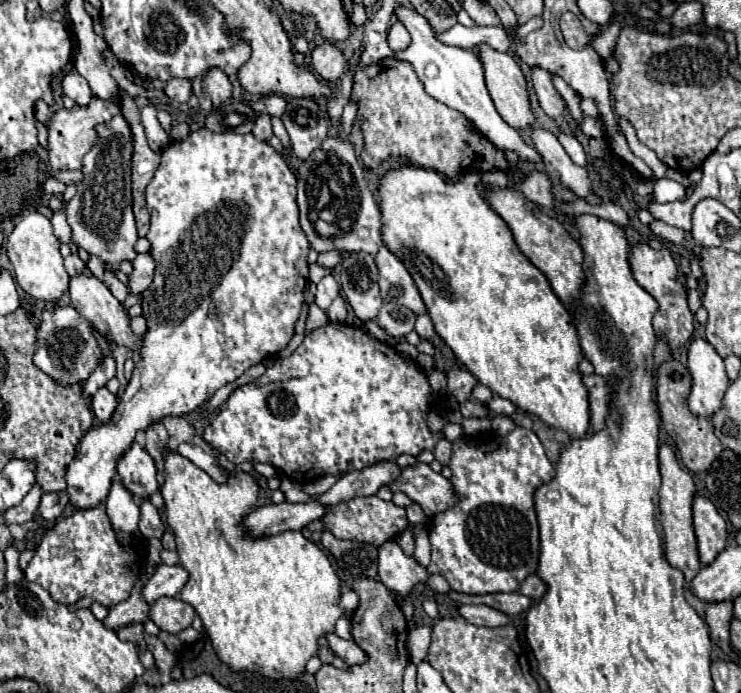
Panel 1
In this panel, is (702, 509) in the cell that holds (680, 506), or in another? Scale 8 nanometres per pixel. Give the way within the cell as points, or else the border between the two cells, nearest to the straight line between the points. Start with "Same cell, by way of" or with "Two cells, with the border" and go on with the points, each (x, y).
Two cells, with the border (697, 493), (693, 496), (692, 517), (693, 530), (697, 539), (699, 562), (702, 566)

